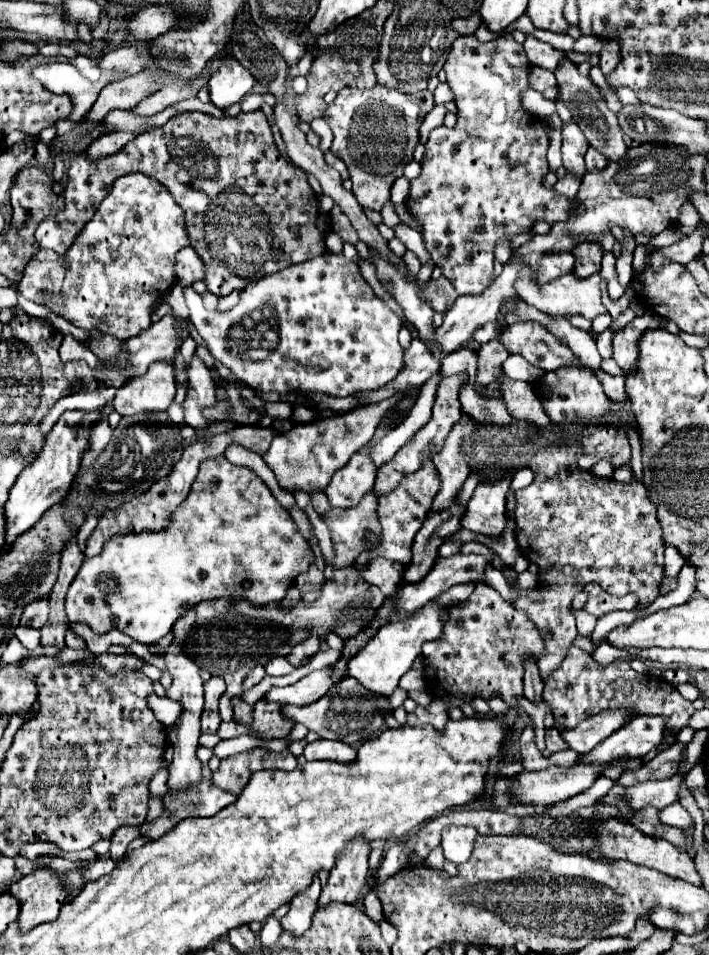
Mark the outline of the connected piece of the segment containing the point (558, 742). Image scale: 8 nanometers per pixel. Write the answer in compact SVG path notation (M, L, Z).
M552 727L552 729L546 729L546 747L548 747L550 753L554 753L554 751L566 751L568 743L562 739L560 731L556 727Z

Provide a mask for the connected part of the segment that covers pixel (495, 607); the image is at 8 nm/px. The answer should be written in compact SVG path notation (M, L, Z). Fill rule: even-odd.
M478 583L468 601L450 609L450 619L444 625L442 637L424 645L422 657L424 657L424 667L426 667L426 673L428 673L426 677L430 677L428 683L430 683L432 693L436 695L436 699L428 707L418 707L418 709L410 711L406 715L406 723L408 725L428 723L428 725L436 727L436 731L444 731L444 725L448 721L446 705L462 705L462 703L472 701L474 697L488 699L494 693L500 693L502 699L510 707L516 707L518 705L516 699L522 695L524 655L532 653L532 655L540 657L540 651L544 651L544 643L540 643L540 635L536 635L536 627L532 627L532 621L524 613L516 611L512 603L504 601L496 589L492 589L486 583Z

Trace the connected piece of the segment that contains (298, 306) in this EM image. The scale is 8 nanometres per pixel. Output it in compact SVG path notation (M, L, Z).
M326 251L314 259L252 281L240 293L238 305L228 313L206 311L201 295L191 286L184 288L184 299L190 309L190 319L204 337L212 357L262 393L320 393L348 397L384 387L398 375L403 364L404 349L398 343L392 343L395 342L392 339L398 339L400 319L374 295L358 265L342 253Z

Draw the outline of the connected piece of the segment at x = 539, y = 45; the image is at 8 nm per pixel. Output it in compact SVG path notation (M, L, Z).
M526 35L526 41L524 41L524 51L528 55L528 61L536 67L544 67L548 71L554 71L558 67L558 63L566 57L566 51L560 51L560 49L554 49L552 45L544 43L544 41L538 41L536 37L532 35Z

